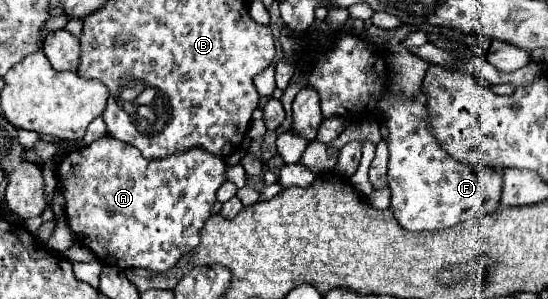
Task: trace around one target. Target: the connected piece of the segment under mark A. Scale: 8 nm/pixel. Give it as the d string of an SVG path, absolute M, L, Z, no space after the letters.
M102 136L88 146L88 156L84 150L70 154L70 174L58 172L58 180L66 198L64 210L68 226L76 240L84 248L90 248L102 264L120 270L146 268L152 272L166 272L182 254L198 246L200 228L212 214L218 188L226 182L226 164L222 158L202 154L202 150L174 154L174 158L164 158L162 162L146 162L134 146L112 136Z

